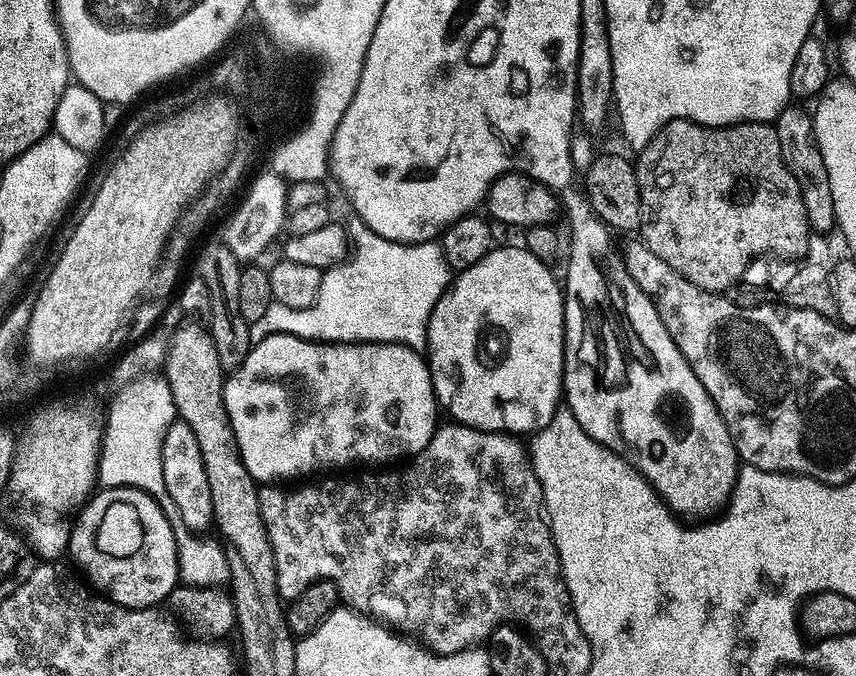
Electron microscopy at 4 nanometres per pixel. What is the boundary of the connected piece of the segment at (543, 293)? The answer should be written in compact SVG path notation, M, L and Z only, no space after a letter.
M525 246L519 248L493 248L482 262L474 262L466 270L455 273L447 291L438 298L434 310L428 319L428 346L426 359L428 369L432 372L432 385L436 391L436 402L441 409L449 412L451 419L458 424L465 424L468 428L477 428L483 432L506 432L509 434L535 434L541 432L554 418L557 408L562 404L564 390L564 293L561 281L551 272L543 259L540 259Z

